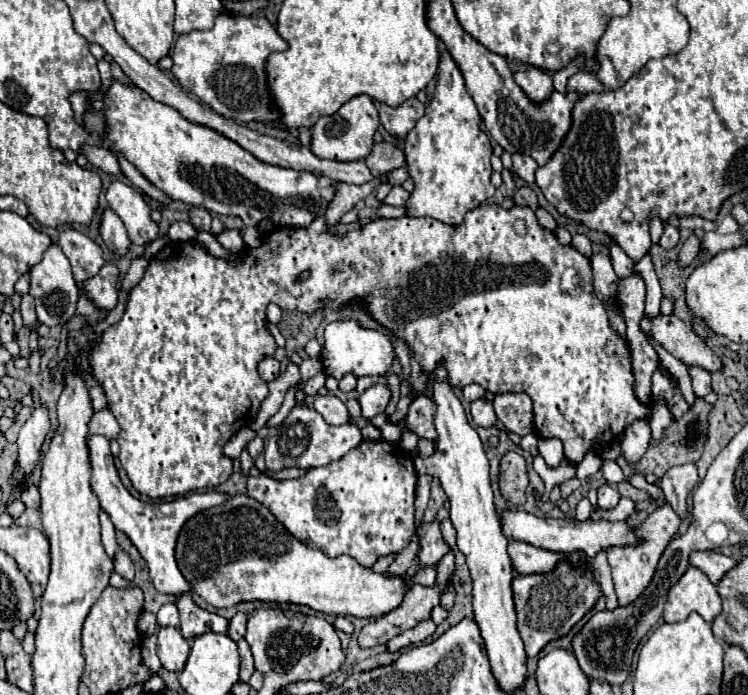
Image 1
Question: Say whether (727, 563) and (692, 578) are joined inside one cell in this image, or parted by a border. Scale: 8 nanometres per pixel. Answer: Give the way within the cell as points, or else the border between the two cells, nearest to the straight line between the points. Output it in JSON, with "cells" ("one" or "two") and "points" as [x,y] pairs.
{"cells":"two","points":[[691,565],[695,566],[696,568],[699,568],[700,570],[703,570],[704,574],[708,576],[708,578],[715,585],[717,585]]}

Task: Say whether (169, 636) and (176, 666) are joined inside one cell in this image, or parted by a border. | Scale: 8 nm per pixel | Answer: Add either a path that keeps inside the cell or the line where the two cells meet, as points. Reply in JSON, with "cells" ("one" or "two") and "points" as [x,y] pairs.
{"cells":"one","points":[[175,652]]}

